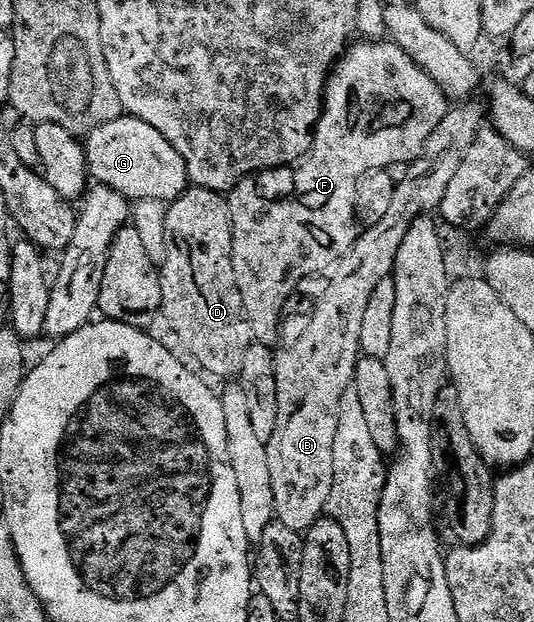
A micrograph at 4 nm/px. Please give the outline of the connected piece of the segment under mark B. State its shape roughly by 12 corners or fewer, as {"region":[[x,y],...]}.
{"region":[[448,108],[381,223],[334,266],[303,334],[275,353],[266,441],[277,520],[301,535],[333,491],[361,322],[418,217],[484,129]]}

